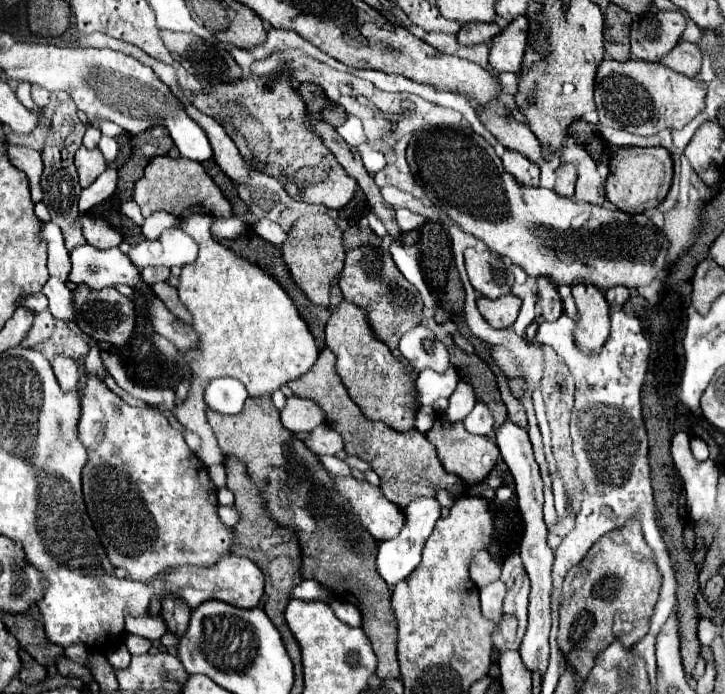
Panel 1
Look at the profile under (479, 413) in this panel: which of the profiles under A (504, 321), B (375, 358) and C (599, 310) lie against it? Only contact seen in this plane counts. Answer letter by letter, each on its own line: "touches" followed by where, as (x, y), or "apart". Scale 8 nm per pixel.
A: apart
B: apart
C: apart

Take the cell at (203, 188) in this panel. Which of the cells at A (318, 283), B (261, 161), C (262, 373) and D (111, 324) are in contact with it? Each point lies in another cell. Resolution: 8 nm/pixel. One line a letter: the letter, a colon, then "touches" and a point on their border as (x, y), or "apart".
A: apart
B: apart
C: touches (197, 213)
D: apart

